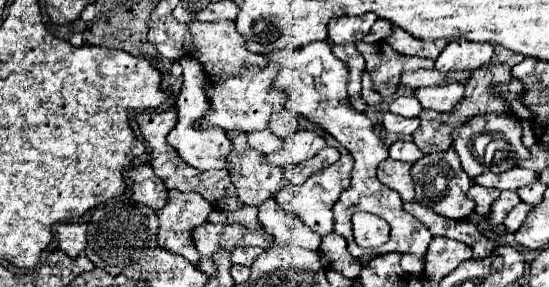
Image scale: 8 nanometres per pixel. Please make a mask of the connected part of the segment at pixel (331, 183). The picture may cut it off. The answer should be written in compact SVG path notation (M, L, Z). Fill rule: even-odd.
M343 153L341 159L333 165L329 165L323 171L317 171L315 175L311 175L303 185L289 185L283 191L279 191L275 195L275 201L281 205L283 211L297 215L301 221L305 221L305 225L309 225L315 233L319 233L321 237L329 235L333 231L333 203L337 201L337 197L341 195L341 191L345 191L351 183L351 171L353 169L354 160L349 153Z

